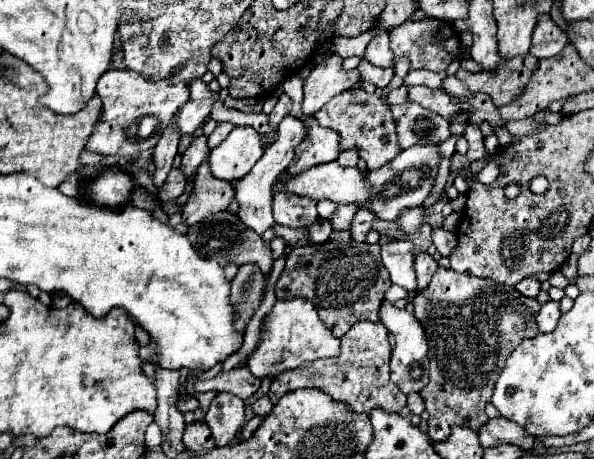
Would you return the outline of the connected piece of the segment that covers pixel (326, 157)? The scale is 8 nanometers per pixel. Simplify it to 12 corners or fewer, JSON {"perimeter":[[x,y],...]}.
{"perimeter":[[299,116],[307,126],[295,148],[289,174],[339,158],[339,134],[313,116]]}

